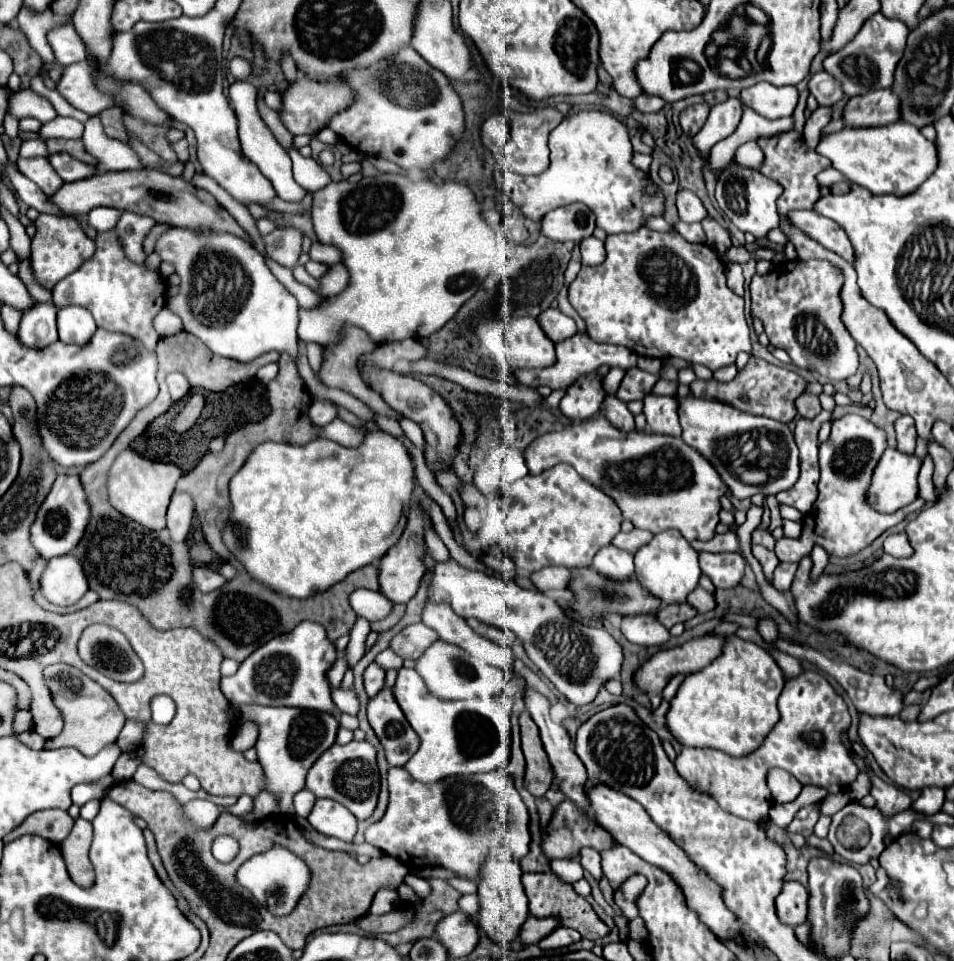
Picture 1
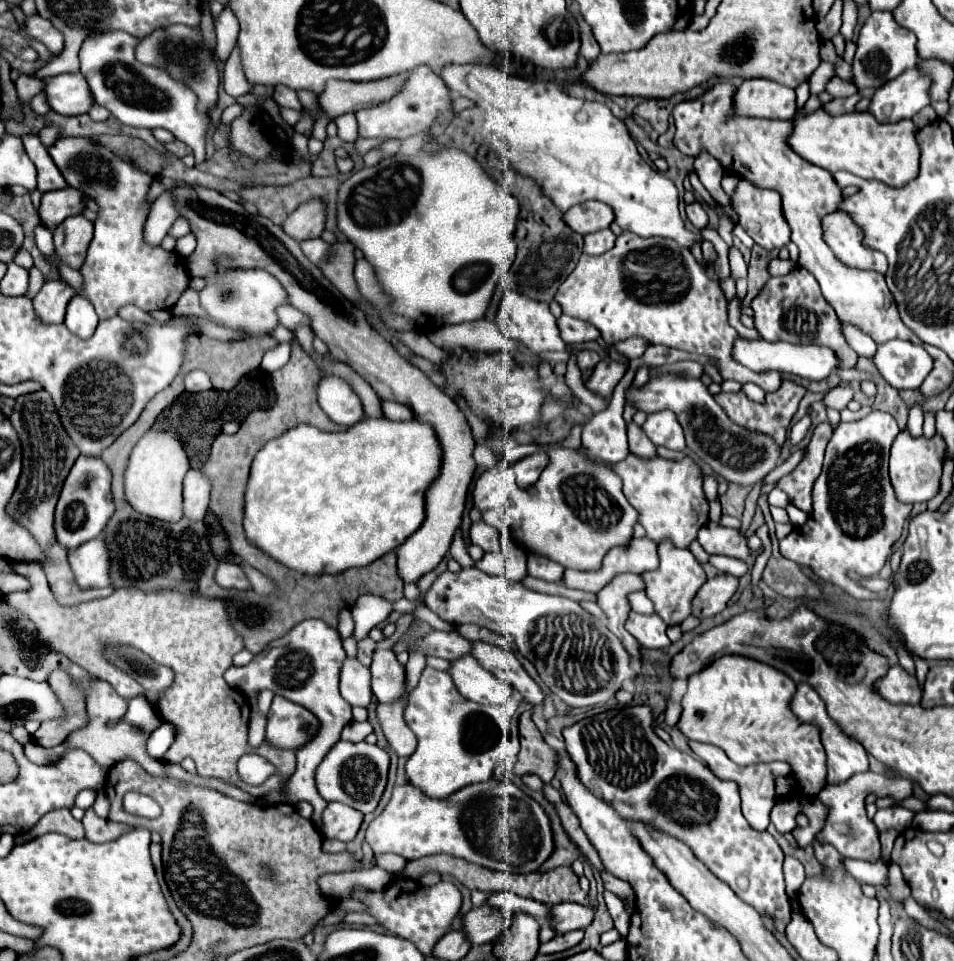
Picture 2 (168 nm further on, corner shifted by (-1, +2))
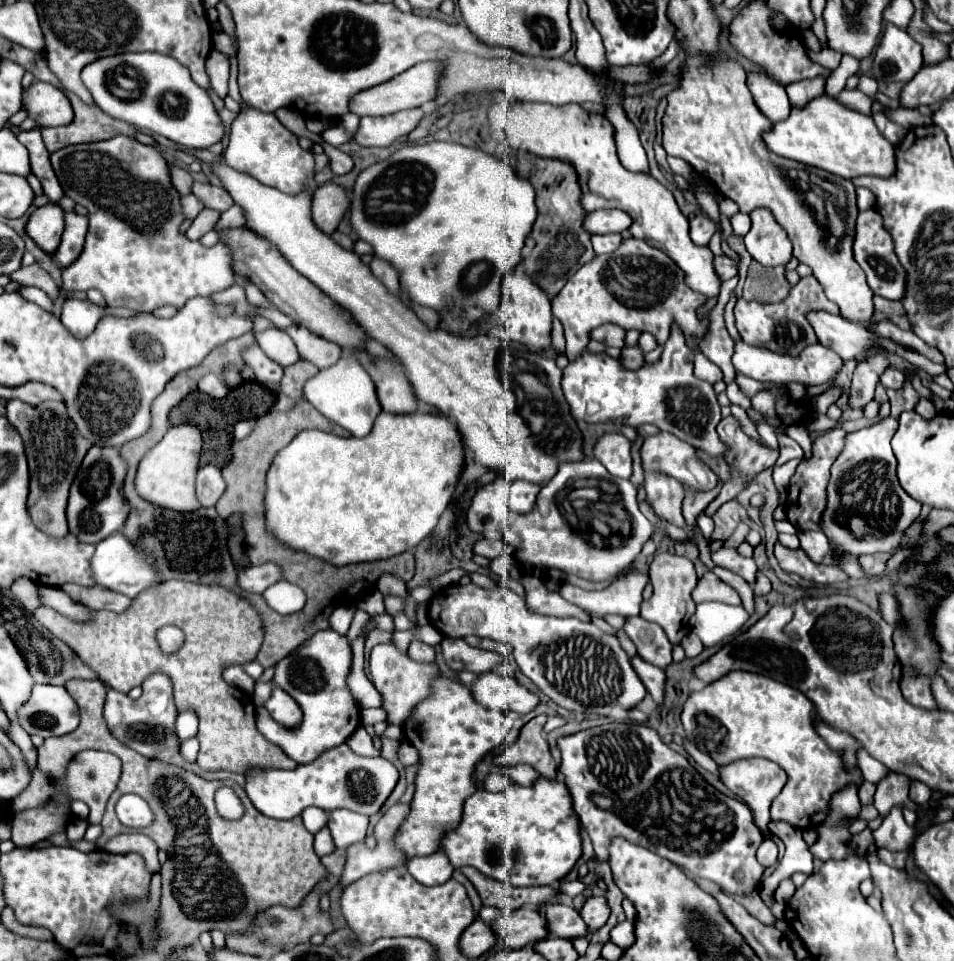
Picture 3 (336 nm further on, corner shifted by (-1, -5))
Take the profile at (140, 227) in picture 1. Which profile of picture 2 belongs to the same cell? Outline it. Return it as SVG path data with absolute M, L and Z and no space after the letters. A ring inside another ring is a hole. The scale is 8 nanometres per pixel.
M164 192L162 196L158 196L152 204L152 210L144 226L146 242L158 246L178 216L180 214L176 212L176 204L172 204L172 192Z

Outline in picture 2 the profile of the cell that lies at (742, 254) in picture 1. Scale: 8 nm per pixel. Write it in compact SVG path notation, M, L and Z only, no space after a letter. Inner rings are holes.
M776 258L770 262L768 270L772 277L785 276L789 274L796 267L796 265L797 264L790 259L782 260L780 258Z

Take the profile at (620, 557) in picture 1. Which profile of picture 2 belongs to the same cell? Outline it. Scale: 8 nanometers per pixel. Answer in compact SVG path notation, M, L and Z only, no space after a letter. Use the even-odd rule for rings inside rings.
M624 573L616 576L608 588L600 590L598 594L598 606L606 612L608 616L608 630L612 630L628 650L628 654L636 660L640 660L640 644L636 642L634 636L630 636L624 630L624 622L628 618L630 606L628 606L627 595L645 589L645 583L638 575Z

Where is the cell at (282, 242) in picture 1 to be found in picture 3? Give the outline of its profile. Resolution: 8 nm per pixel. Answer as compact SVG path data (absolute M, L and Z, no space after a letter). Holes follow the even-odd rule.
M334 183L320 185L312 195L312 221L314 221L314 225L322 233L330 235L332 231L336 231L340 219L344 217L348 203L350 203L350 199L342 187L338 187Z

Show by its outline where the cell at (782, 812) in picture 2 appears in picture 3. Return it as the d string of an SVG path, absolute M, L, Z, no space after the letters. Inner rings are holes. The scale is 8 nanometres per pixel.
M766 837L764 843L758 849L760 863L764 863L764 867L772 867L776 863L776 857L778 857L778 845L776 845L776 841L772 837Z

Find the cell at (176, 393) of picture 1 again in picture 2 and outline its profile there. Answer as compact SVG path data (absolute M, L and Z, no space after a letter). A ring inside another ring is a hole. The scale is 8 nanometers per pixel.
M192 370L190 374L184 376L184 384L188 392L202 392L202 390L212 390L212 380L204 370Z

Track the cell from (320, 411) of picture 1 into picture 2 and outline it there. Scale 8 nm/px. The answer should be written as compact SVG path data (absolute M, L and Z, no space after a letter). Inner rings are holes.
M324 376L318 384L320 408L330 420L342 426L354 426L364 418L364 408L352 386L340 376Z

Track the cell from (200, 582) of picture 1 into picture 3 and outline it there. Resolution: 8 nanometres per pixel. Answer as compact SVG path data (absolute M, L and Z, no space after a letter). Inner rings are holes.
M268 563L268 565L260 565L260 567L240 569L236 579L238 579L238 587L242 591L262 593L266 587L280 581L282 575L280 575L280 567L276 567L274 563Z

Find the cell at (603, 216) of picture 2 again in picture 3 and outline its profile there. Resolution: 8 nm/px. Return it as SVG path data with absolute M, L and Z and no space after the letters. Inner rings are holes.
M608 209L608 211L592 211L584 217L582 227L590 233L590 235L604 235L604 233L622 233L626 231L626 227L630 227L632 219L628 213L620 211L620 209Z

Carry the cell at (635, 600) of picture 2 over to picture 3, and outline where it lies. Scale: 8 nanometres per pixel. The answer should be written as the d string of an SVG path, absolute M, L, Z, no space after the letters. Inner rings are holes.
M634 561L624 575L616 577L602 591L586 591L572 583L562 583L560 595L566 601L582 607L584 611L596 617L602 617L608 613L618 613L618 615L628 617L628 615L640 615L642 589L648 583L650 583L648 563Z

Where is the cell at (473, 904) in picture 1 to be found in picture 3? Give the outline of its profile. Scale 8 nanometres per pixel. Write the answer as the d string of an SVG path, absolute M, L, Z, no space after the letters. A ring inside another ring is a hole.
M548 903L548 905L540 905L538 911L546 919L546 929L550 931L550 935L558 935L566 939L588 935L584 921L580 919L578 911L572 905Z

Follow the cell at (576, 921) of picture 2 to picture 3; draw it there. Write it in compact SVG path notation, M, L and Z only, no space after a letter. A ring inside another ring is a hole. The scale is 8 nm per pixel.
M590 897L590 899L586 899L584 907L580 909L580 917L584 919L590 933L598 931L606 923L608 915L610 915L610 909L608 909L604 897Z

